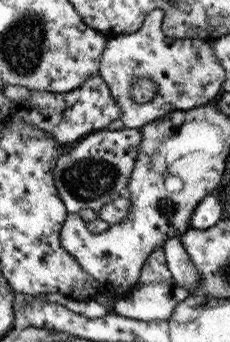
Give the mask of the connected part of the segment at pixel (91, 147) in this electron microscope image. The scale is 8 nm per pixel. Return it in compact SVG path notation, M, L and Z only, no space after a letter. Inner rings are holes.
M124 127L120 130L103 129L99 132L93 132L74 143L70 151L57 160L56 169L53 172L56 187L59 189L60 197L64 201L68 214L78 214L81 209L87 208L92 208L94 212L100 212L101 207L116 201L121 197L121 194L127 192L132 171L135 169L137 159L139 159L139 149L142 141L143 132L141 128Z

